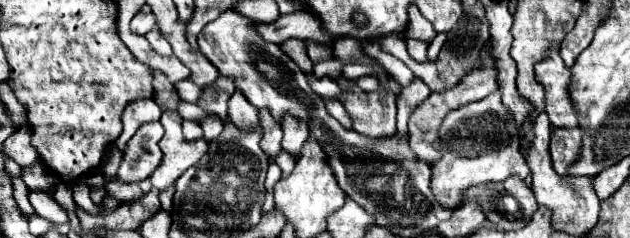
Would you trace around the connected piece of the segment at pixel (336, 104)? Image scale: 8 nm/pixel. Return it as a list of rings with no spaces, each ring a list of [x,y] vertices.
[[[324,98],[326,102],[326,108],[332,108],[332,116],[346,128],[346,130],[352,130],[352,118],[350,114],[346,112],[344,104],[340,100],[330,100],[330,98]]]

